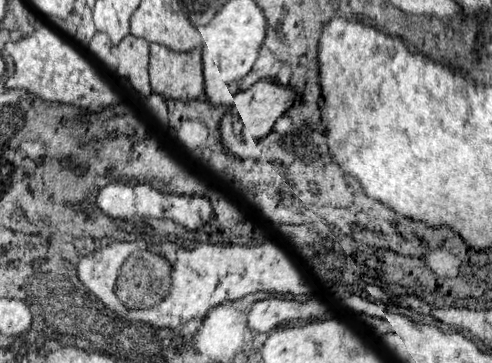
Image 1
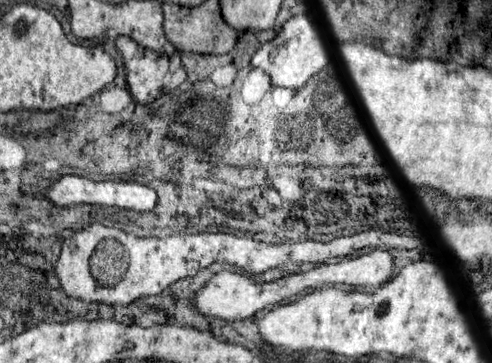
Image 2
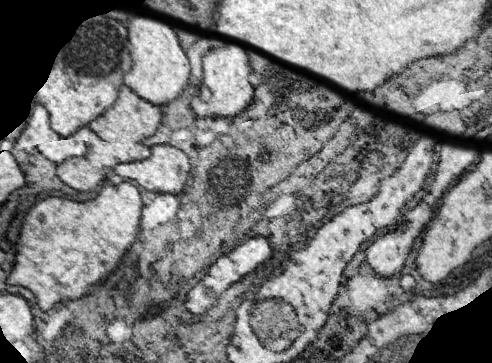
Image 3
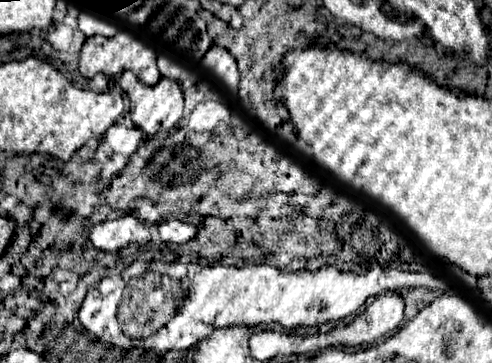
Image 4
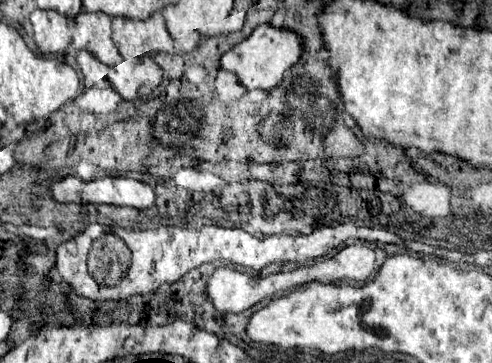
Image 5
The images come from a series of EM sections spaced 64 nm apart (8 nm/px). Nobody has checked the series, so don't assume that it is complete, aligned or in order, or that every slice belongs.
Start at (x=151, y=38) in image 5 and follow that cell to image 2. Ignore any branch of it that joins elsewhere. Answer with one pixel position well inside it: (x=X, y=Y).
(x=202, y=30)

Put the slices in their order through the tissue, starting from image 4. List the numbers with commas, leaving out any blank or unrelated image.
4, 1, 3, 5, 2

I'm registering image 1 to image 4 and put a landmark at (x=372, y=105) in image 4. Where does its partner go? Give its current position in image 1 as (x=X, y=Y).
(x=390, y=82)

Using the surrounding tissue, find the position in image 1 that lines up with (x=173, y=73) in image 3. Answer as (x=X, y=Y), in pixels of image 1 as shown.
(x=230, y=59)

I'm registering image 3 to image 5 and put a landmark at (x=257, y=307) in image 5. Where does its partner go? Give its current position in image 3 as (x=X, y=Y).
(x=414, y=251)

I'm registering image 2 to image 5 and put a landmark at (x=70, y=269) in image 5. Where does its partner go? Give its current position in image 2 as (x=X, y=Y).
(x=73, y=269)

